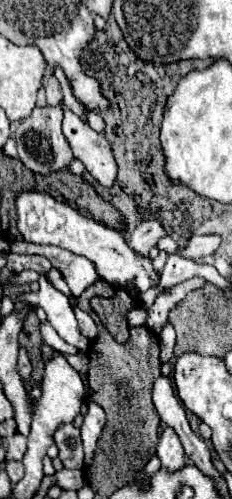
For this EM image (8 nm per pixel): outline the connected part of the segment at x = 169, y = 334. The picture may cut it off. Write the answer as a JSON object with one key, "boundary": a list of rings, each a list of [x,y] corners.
{"boundary":[[[171,323],[163,327],[163,331],[159,333],[159,341],[161,341],[161,361],[167,363],[173,357],[173,347],[175,347],[175,329]]]}

